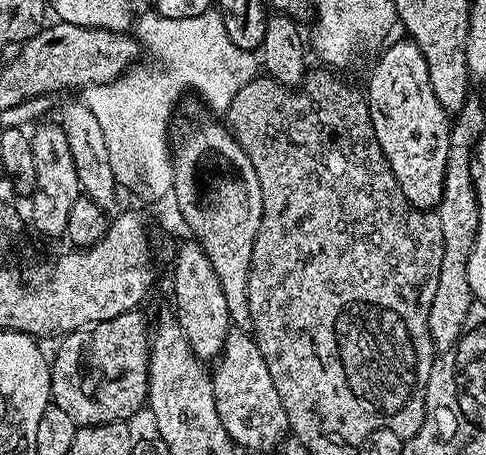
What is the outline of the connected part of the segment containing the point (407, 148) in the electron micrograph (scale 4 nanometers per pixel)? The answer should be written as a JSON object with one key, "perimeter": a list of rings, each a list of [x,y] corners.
{"perimeter":[[[402,39],[396,44],[388,43],[378,53],[378,55],[380,54],[379,61],[371,68],[371,77],[367,80],[365,95],[373,122],[373,130],[377,134],[377,142],[397,178],[397,186],[401,186],[401,194],[405,194],[407,201],[415,208],[435,210],[438,209],[443,197],[445,166],[447,165],[447,155],[451,149],[452,121],[449,119],[448,109],[443,108],[441,102],[433,94],[428,67],[421,50],[412,39]]]}

